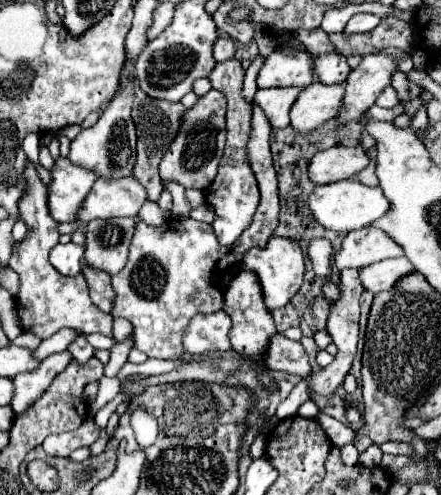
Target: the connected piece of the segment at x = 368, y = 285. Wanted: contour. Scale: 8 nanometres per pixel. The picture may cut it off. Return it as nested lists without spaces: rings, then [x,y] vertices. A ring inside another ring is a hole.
[[[401,256],[401,258],[393,258],[393,260],[381,260],[377,264],[363,268],[359,274],[359,280],[365,286],[365,290],[379,294],[379,292],[393,288],[397,284],[397,280],[401,280],[413,272],[415,272],[415,268],[409,262],[409,258]]]

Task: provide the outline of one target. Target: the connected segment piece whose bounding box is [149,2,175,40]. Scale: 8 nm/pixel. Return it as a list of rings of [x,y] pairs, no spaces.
[[[159,4],[157,10],[155,10],[155,16],[153,16],[153,28],[149,30],[149,40],[153,40],[155,36],[159,36],[163,32],[163,28],[169,26],[171,18],[173,18],[173,12],[175,12],[175,6],[173,4]]]

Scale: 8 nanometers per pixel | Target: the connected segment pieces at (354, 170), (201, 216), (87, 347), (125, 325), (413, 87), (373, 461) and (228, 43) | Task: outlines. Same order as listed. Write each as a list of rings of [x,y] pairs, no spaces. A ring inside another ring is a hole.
[[[333,146],[313,156],[309,164],[309,176],[317,180],[317,184],[331,184],[359,174],[369,162],[371,158],[361,146]]]
[[[201,206],[201,208],[197,208],[197,210],[191,210],[191,218],[193,218],[193,220],[199,220],[199,222],[211,224],[213,218],[215,218],[215,212],[213,212],[213,208],[209,208],[209,206]]]
[[[79,334],[69,346],[67,346],[67,352],[77,358],[77,362],[83,362],[83,360],[89,360],[93,356],[93,346],[87,342],[87,338],[83,334]]]
[[[115,318],[113,320],[113,338],[117,342],[133,338],[133,324],[127,322],[127,320],[123,320],[123,318]]]
[[[395,72],[391,86],[397,90],[397,96],[399,96],[401,102],[415,100],[421,94],[421,88],[415,82],[411,82],[405,72]]]
[[[373,444],[367,448],[358,458],[358,464],[365,467],[379,466],[382,460],[383,453],[381,449]]]
[[[219,38],[213,48],[213,56],[217,62],[225,62],[225,60],[235,58],[235,52],[237,52],[237,46],[231,38]]]

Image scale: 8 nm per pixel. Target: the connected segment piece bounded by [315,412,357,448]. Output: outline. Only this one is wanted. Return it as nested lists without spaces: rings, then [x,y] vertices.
[[[319,412],[319,414],[315,416],[315,420],[321,424],[321,428],[323,428],[323,432],[327,434],[329,442],[331,442],[333,446],[337,446],[337,448],[341,448],[341,446],[345,446],[345,444],[351,444],[351,442],[355,440],[355,436],[357,436],[351,426],[347,426],[347,424],[339,422],[339,420],[335,420],[335,418],[323,414],[323,412]]]

